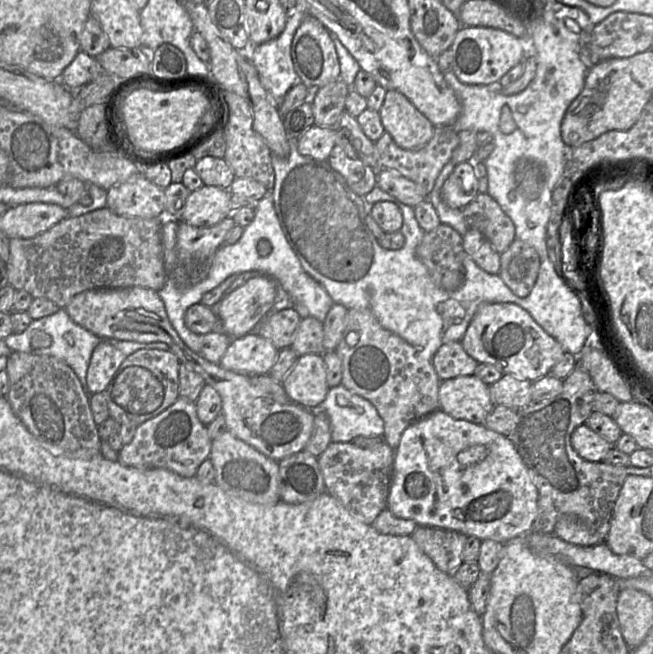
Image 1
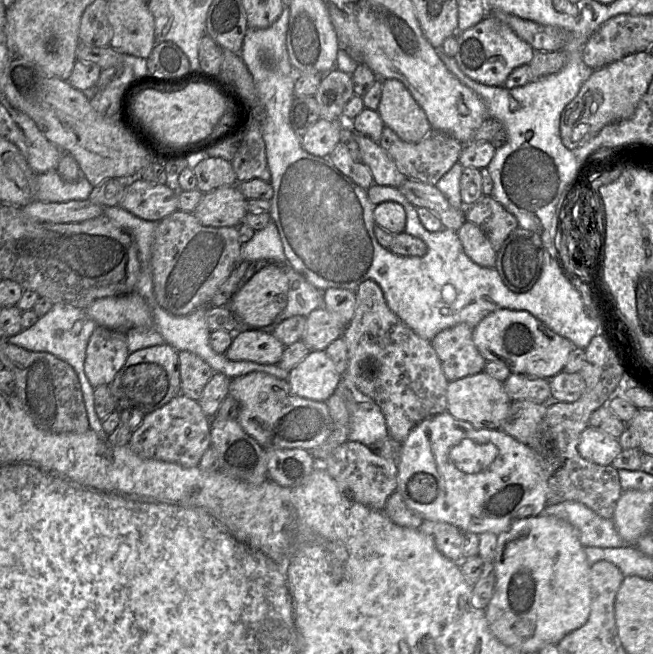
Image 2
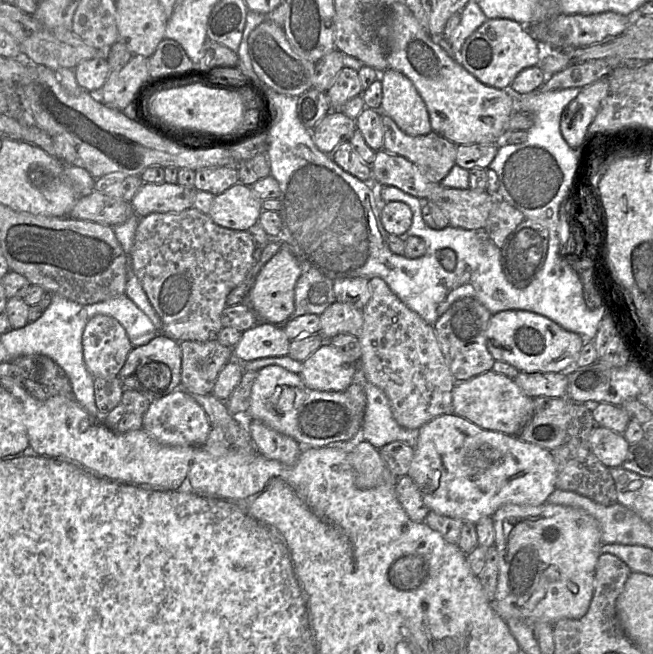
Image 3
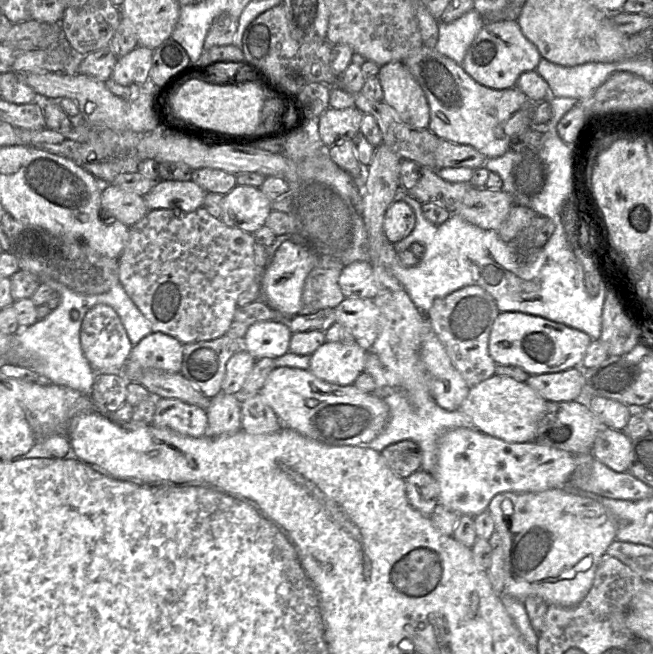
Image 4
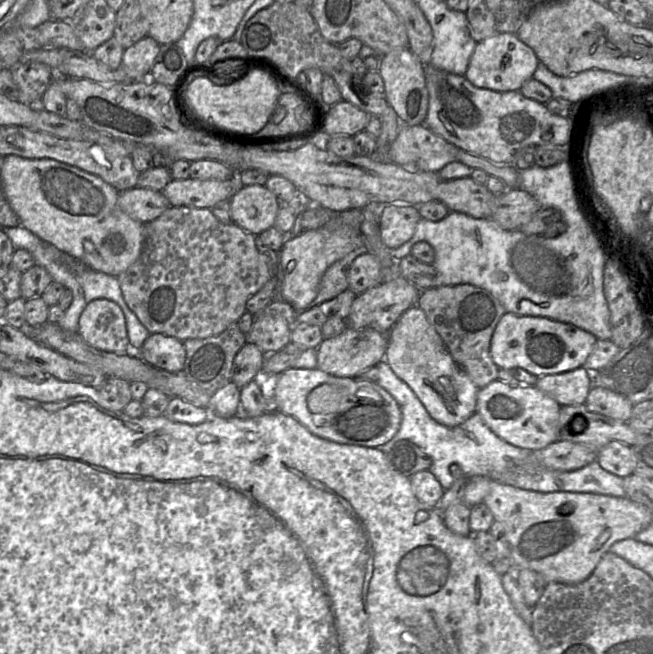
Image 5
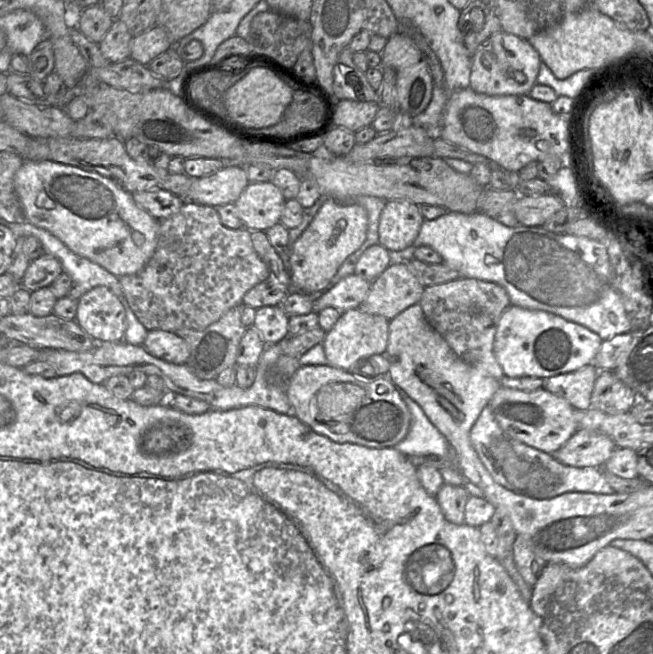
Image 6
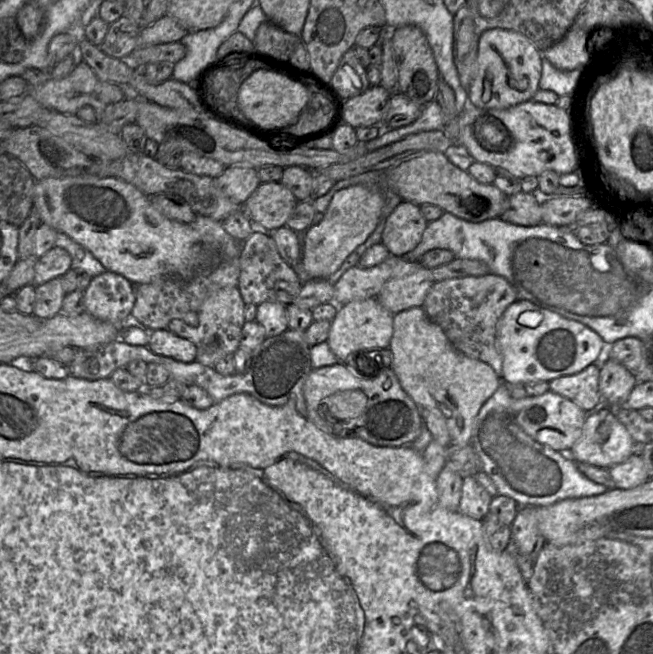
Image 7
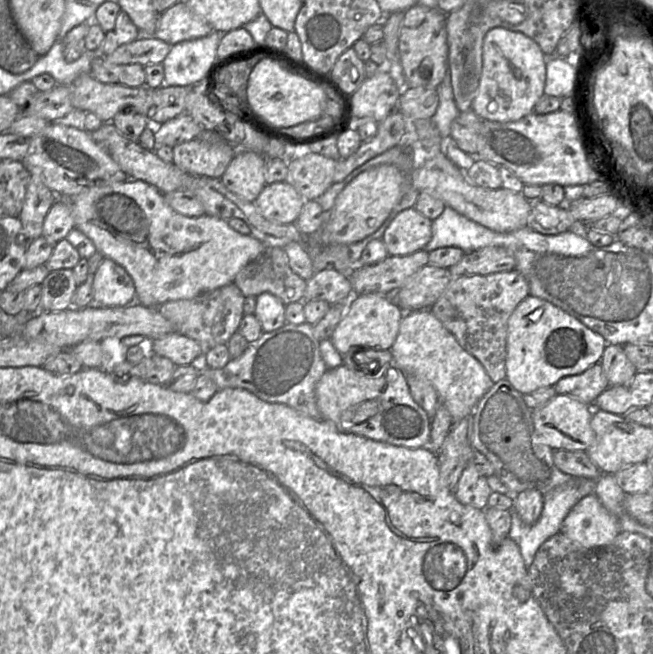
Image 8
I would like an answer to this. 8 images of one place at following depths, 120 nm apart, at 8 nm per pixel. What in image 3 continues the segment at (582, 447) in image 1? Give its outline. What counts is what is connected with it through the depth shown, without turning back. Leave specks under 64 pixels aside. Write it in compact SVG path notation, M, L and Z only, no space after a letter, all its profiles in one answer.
M596 425L590 433L589 445L594 455L607 467L621 466L630 443L623 434Z

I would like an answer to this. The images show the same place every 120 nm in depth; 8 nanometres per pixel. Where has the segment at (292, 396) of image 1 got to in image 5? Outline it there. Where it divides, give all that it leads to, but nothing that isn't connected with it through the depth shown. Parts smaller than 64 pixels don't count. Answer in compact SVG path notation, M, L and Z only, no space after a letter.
M348 326L341 334L324 338L317 348L317 368L336 377L356 378L357 375L384 360L388 335L372 328L354 329Z

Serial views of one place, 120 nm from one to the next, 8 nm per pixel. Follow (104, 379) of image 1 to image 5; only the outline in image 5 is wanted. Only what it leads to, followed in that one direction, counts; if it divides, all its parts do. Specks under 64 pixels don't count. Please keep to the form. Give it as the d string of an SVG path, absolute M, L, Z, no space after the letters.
M108 299L87 304L78 322L78 334L88 345L105 352L130 352L126 321L120 306Z

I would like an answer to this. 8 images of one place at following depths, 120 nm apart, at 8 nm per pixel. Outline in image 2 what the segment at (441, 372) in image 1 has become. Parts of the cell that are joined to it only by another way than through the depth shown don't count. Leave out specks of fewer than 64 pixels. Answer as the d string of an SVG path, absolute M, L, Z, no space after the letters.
M459 323L440 331L430 341L448 381L484 370L487 361L473 342L473 329L466 323Z

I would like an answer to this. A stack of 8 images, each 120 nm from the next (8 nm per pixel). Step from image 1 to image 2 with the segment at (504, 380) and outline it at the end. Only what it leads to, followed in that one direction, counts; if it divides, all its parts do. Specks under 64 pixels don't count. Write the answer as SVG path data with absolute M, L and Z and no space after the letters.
M511 373L503 386L511 400L530 400L536 403L552 401L549 379Z

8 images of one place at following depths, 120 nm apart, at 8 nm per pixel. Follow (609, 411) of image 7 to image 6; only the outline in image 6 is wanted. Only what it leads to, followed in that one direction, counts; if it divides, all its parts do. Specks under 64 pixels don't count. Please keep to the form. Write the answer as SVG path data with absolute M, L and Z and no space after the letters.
M578 429L553 455L568 466L604 467L615 449L615 443L607 435Z

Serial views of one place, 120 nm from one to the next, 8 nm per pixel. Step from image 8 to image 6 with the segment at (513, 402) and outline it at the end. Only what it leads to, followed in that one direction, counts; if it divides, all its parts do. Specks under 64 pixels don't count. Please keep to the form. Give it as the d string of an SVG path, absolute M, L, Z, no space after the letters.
M489 405L485 406L470 431L470 440L480 461L493 480L504 488L534 499L551 499L566 492L613 494L603 467L573 467L561 463L554 455L528 446L509 436L498 424Z

